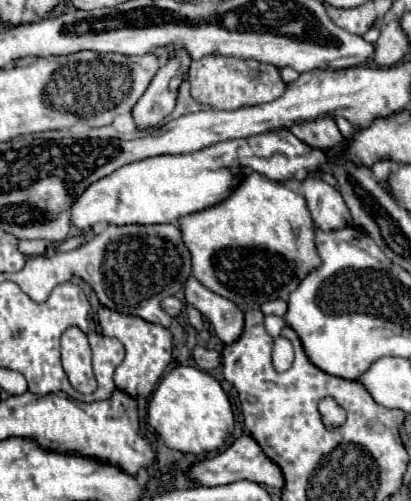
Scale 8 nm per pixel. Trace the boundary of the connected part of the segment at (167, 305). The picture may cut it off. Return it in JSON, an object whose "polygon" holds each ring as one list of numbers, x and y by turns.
{"polygon":[[171,296,171,298,163,298,163,300,161,300,161,308,163,308,169,316,175,318,175,316,181,312,183,302,181,302,179,298,175,298,175,296]]}

